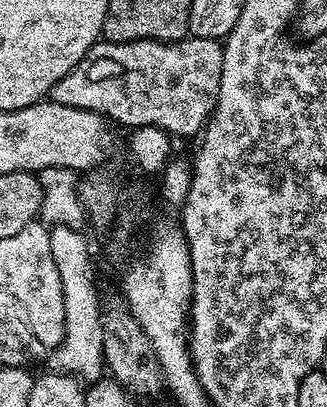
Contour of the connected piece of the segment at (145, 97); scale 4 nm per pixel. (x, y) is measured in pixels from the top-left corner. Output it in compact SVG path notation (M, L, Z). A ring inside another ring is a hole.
M187 35L183 40L122 40L98 42L72 67L50 93L50 99L62 106L84 108L99 112L109 121L117 120L131 130L154 126L167 132L169 137L192 136L207 125L209 116L216 110L216 99L222 78L224 45L220 40Z

